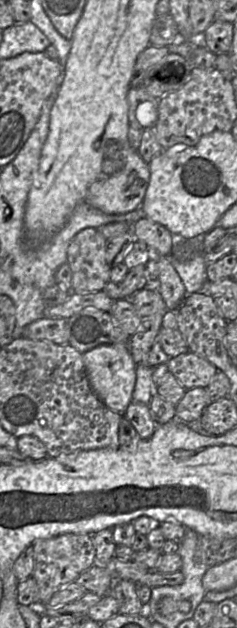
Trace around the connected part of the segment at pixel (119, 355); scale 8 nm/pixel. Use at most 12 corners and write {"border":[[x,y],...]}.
{"border":[[127,344],[83,353],[94,394],[124,415],[138,366]]}

